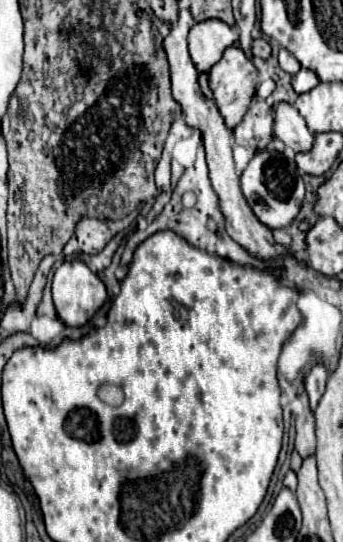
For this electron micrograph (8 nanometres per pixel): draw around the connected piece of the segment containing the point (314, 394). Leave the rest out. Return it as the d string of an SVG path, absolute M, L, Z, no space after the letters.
M317 363L313 365L309 371L307 371L307 377L305 377L305 389L307 389L307 395L309 395L309 401L311 401L311 409L317 407L323 391L325 391L325 381L327 381L327 367L323 363Z

